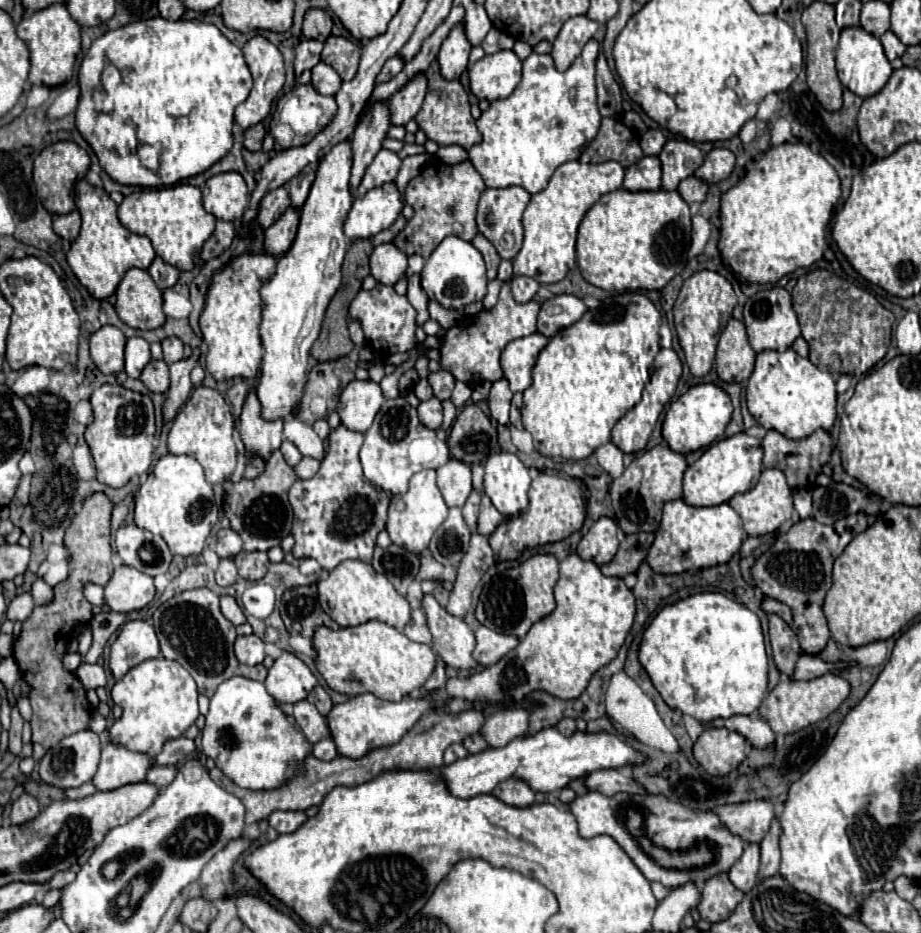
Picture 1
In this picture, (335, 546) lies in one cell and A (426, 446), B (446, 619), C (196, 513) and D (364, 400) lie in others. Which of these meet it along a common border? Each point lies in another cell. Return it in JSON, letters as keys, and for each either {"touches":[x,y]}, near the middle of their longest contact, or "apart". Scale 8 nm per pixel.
{"A":{"touches":[364,474]},"B":"apart","C":"apart","D":{"touches":[351,429]}}

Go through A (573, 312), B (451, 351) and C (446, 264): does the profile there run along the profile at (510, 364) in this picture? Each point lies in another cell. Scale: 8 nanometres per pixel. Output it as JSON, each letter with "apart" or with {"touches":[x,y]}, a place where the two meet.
{"A":{"touches":[542,334]},"B":{"touches":[504,348]},"C":"apart"}

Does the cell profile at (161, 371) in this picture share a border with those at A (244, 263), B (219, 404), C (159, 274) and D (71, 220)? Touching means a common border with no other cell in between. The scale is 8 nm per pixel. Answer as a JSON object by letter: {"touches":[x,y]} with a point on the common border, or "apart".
{"A":"apart","B":"apart","C":"apart","D":"apart"}

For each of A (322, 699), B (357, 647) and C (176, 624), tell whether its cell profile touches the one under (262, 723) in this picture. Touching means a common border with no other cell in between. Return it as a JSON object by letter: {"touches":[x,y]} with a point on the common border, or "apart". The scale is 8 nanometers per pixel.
{"A":"apart","B":"apart","C":{"touches":[233,677]}}

